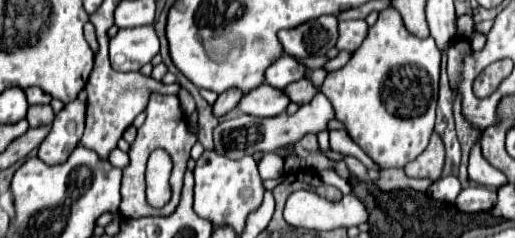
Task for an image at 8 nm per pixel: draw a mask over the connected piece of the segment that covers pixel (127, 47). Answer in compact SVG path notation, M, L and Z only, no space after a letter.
M153 25L125 29L111 39L109 57L115 71L139 71L159 53L159 39Z

